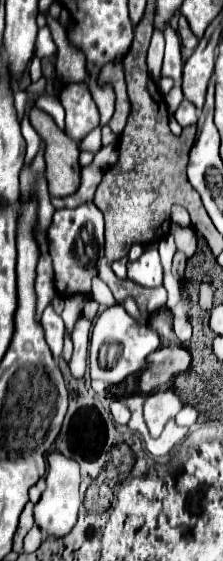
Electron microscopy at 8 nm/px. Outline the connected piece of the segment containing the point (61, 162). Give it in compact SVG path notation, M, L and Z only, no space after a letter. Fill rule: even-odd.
M32 108L30 122L40 138L46 142L46 180L50 196L70 196L80 188L80 146L68 138L52 120L50 114Z

